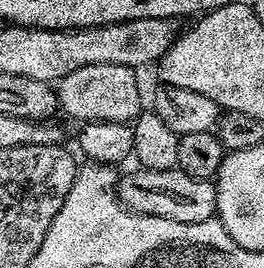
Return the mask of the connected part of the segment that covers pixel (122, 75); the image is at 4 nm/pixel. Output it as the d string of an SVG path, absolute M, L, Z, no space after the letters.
M111 62L100 65L80 66L72 73L57 81L58 106L77 122L120 122L131 123L143 111L142 96L138 93L138 75L128 65L113 65Z

